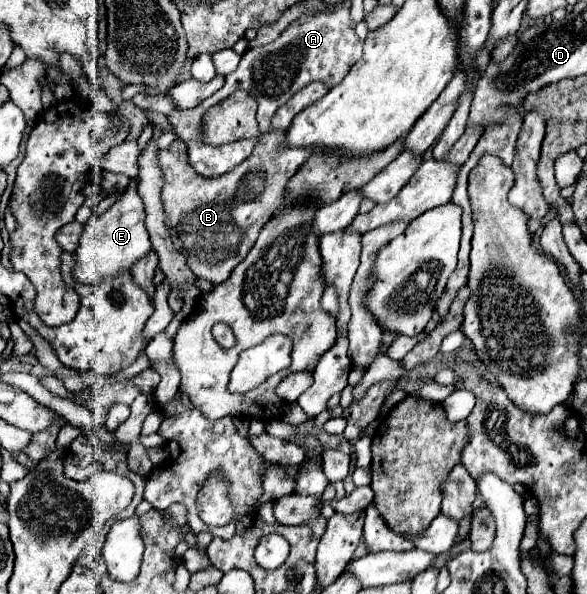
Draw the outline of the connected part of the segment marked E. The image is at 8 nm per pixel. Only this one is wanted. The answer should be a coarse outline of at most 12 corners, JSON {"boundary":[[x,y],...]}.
{"boundary":[[131,179],[89,218],[75,250],[79,282],[129,270],[151,242]]}

